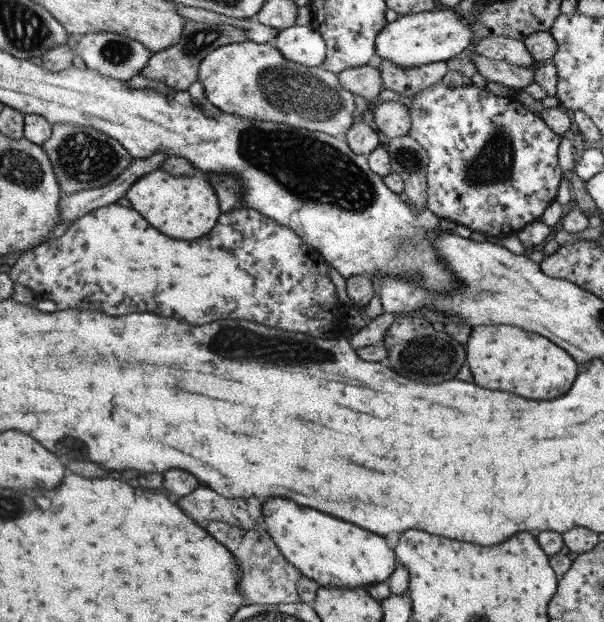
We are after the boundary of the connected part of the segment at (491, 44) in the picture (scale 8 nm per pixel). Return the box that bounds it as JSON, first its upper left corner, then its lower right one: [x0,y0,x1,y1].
[471,35,536,67]

